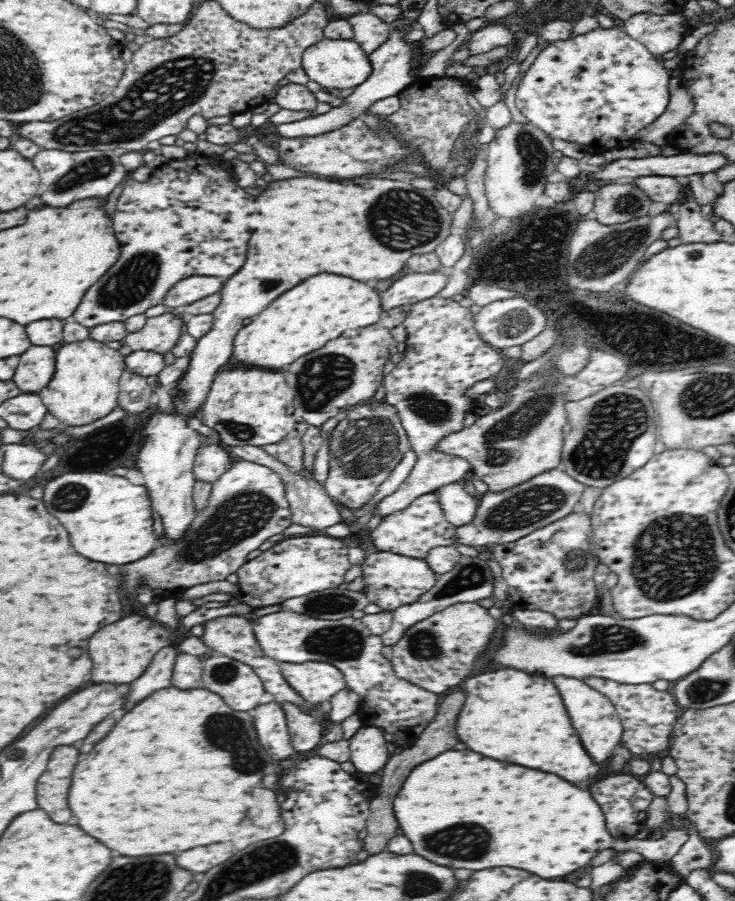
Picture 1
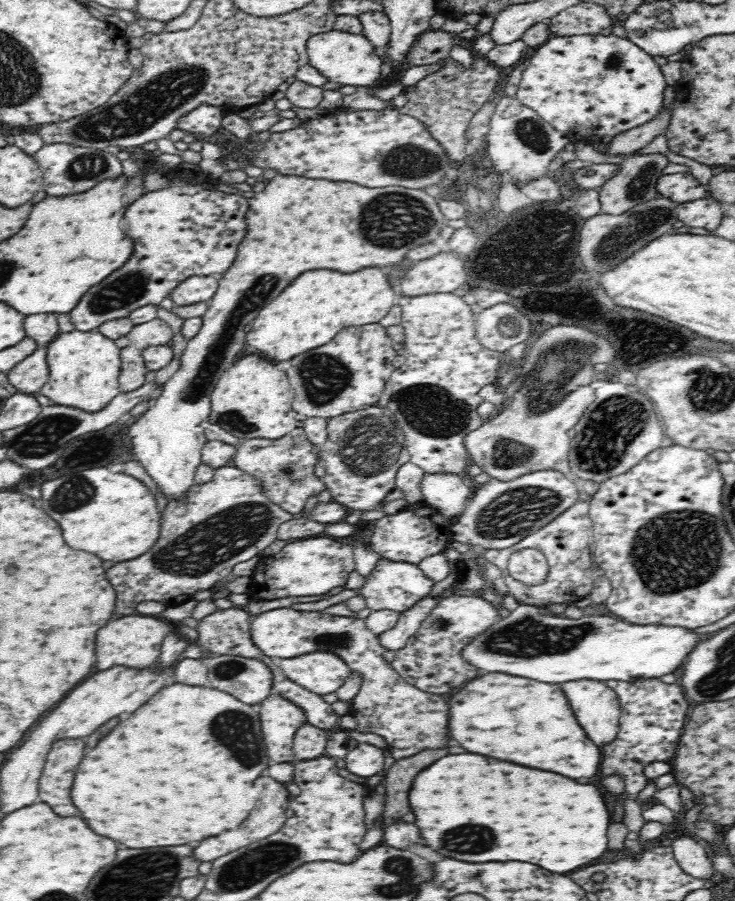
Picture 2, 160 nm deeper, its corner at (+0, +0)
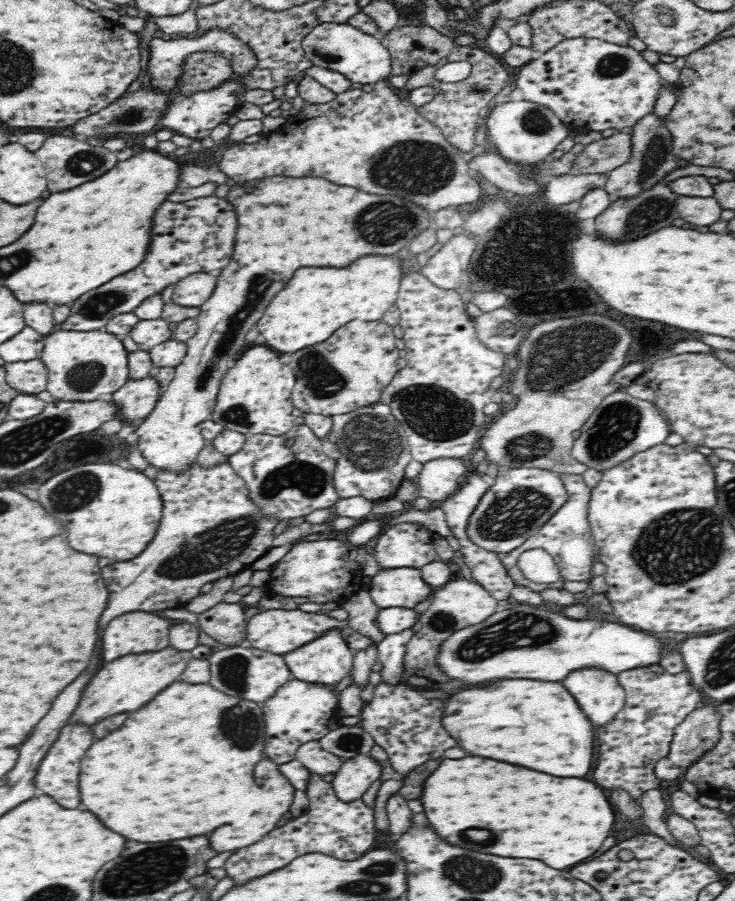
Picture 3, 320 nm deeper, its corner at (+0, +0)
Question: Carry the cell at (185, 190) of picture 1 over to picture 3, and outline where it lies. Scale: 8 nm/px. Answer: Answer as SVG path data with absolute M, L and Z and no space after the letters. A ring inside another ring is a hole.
M212 194L183 203L164 202L154 216L154 236L146 260L128 274L122 274L120 278L76 298L70 305L68 319L56 325L56 329L99 330L106 327L113 317L133 312L149 296L161 293L166 286L175 285L188 275L221 271L232 258L236 226L238 221L234 205L230 205L226 198L218 198Z

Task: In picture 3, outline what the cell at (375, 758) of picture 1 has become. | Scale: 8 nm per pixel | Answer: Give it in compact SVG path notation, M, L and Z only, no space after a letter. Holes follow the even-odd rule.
M369 754L344 760L331 782L336 797L346 803L360 801L380 772L380 765Z

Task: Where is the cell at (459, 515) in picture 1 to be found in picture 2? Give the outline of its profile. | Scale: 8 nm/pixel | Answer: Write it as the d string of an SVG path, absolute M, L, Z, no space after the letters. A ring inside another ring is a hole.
M451 472L425 473L420 492L428 505L450 518L462 514L475 487L465 475Z

